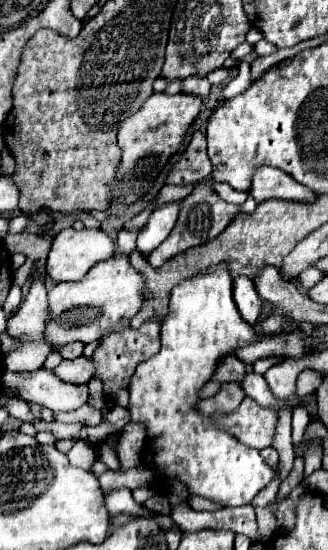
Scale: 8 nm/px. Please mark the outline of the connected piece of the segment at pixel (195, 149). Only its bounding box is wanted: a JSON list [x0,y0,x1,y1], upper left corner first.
[166,131,212,185]

